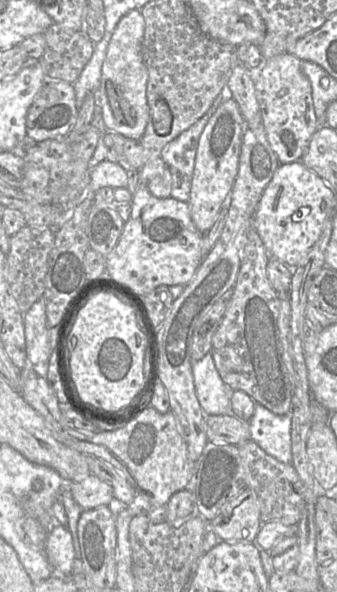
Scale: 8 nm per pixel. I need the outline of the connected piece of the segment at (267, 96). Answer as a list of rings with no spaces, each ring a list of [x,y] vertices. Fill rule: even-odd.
[[[283,53],[263,61],[255,73],[256,97],[267,140],[280,164],[301,161],[310,139],[318,129],[312,87],[302,71],[302,60]]]

